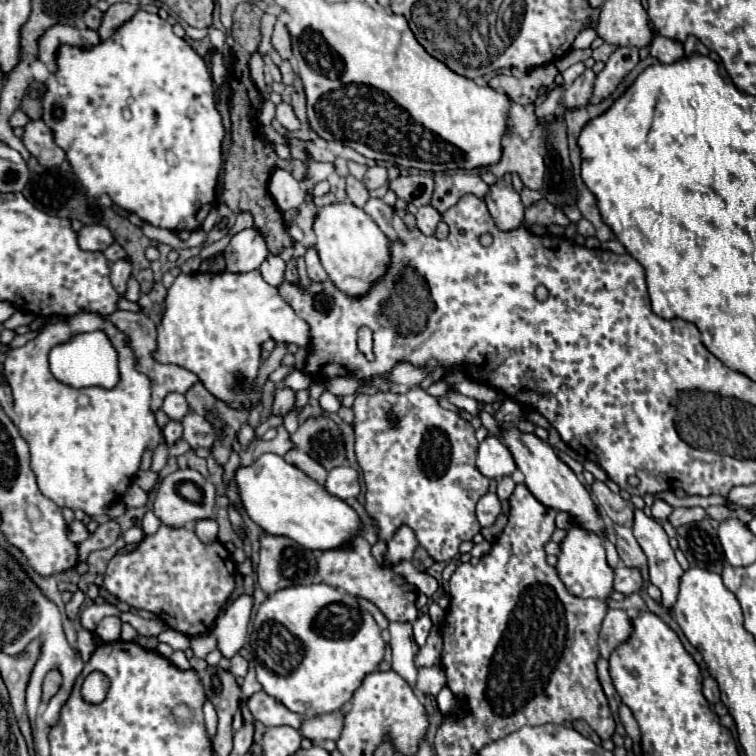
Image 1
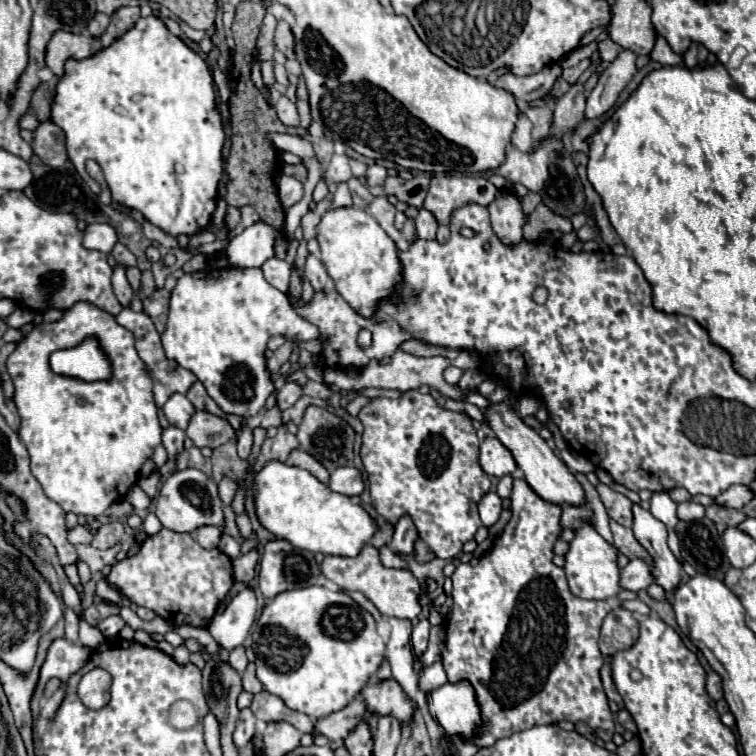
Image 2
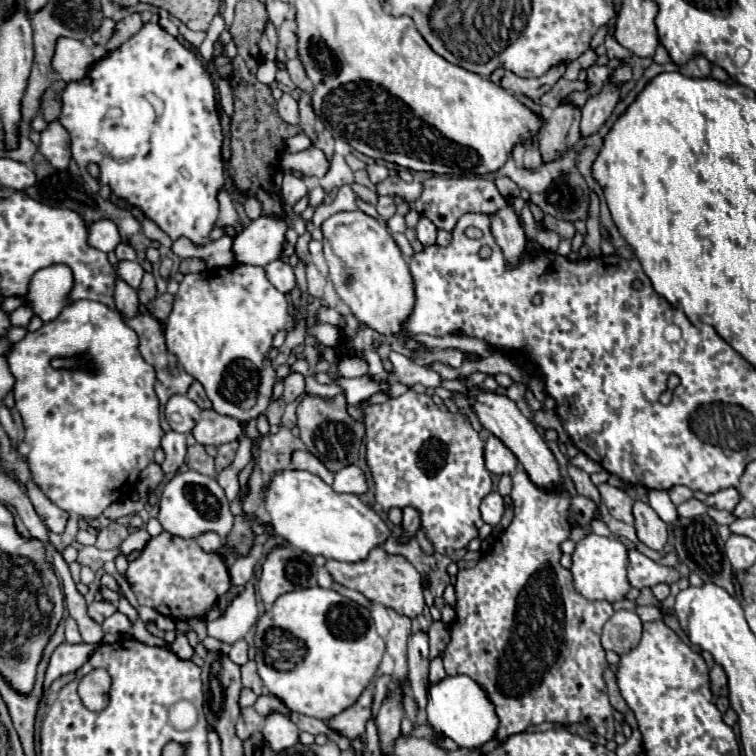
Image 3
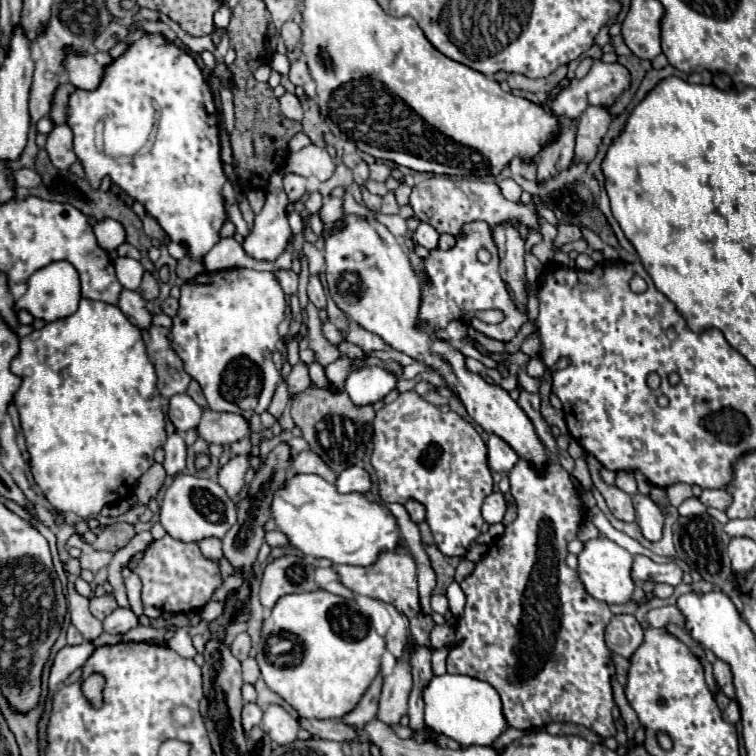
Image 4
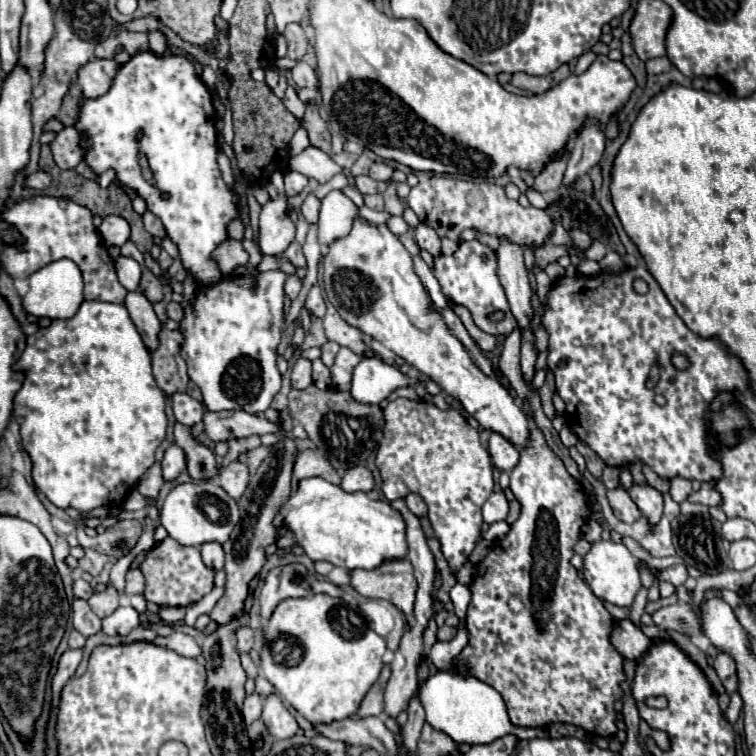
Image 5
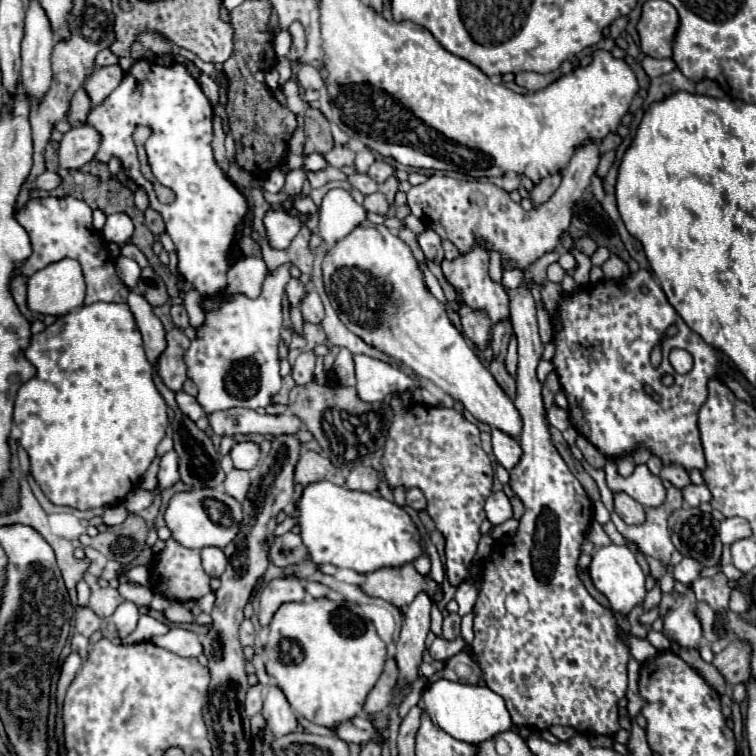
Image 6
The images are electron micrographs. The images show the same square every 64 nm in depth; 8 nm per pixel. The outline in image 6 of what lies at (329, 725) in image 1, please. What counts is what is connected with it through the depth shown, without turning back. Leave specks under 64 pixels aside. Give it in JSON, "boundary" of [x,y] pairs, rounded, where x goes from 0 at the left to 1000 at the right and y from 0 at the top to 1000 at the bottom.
{"boundary":[[[513,873],[511,876],[511,884],[503,894],[503,899],[497,902],[497,907],[489,913],[484,929],[481,929],[481,942],[484,944],[492,944],[492,947],[500,947],[505,944],[516,929],[519,929],[519,921],[521,921],[521,907],[524,907],[524,894],[526,894],[526,886],[524,886],[524,876],[521,873]]]}

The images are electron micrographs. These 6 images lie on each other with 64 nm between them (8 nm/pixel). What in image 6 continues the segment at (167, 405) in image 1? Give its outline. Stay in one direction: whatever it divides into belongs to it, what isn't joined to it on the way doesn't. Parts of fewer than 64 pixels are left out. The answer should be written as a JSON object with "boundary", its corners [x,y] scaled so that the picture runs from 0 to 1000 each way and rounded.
{"boundary":[[[233,519],[233,532],[235,532],[235,540],[243,545],[243,550],[249,550],[257,558],[271,549],[270,542],[265,540],[265,534],[259,532],[259,526],[249,524],[246,519]]]}

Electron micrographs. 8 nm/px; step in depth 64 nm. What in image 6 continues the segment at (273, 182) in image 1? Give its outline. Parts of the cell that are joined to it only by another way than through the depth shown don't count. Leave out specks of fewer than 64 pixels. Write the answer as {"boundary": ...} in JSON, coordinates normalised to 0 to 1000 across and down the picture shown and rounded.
{"boundary":[[[384,225],[384,228],[378,230],[378,246],[376,246],[378,257],[384,257],[384,259],[397,257],[397,251],[399,251],[399,246],[402,246],[405,238],[407,238],[407,235],[405,235],[405,230],[402,230],[399,225]]]}

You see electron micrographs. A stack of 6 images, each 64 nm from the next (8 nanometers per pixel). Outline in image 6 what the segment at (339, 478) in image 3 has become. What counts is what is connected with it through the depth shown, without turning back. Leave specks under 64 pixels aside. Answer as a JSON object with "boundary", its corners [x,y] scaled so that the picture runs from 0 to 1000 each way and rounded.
{"boundary":[[[474,616],[468,619],[458,632],[460,648],[479,648],[479,651],[495,651],[500,646],[500,630],[492,619]]]}

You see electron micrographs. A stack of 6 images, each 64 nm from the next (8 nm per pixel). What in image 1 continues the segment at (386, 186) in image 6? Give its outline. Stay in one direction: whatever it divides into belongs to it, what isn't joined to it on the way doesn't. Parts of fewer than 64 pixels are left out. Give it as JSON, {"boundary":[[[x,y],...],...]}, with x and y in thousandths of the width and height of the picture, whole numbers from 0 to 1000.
{"boundary":[[[489,262],[484,270],[481,270],[481,275],[479,275],[497,296],[500,296],[500,302],[516,315],[516,317],[524,317],[526,312],[524,312],[524,307],[521,307],[521,302],[519,302],[519,275],[513,275],[503,262]]]}

